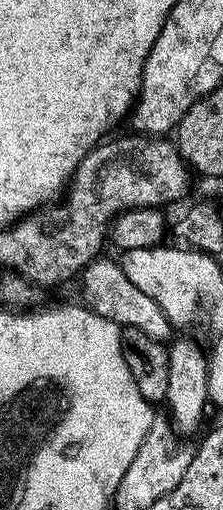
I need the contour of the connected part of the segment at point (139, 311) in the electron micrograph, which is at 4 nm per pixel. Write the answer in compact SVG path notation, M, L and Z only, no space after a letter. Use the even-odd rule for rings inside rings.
M100 256L83 269L80 281L86 298L85 303L98 316L111 320L121 327L144 329L154 339L166 340L172 333L172 323L167 313L155 299L132 282L123 270L121 263Z

